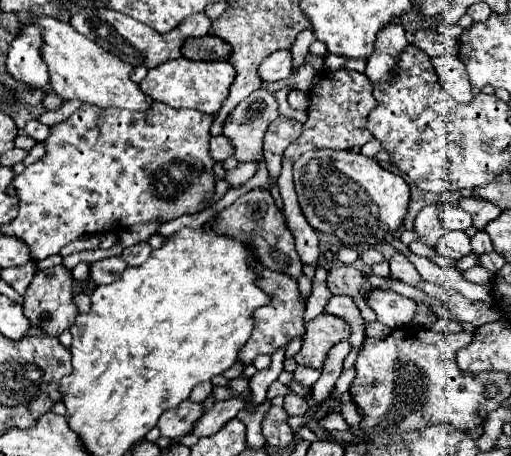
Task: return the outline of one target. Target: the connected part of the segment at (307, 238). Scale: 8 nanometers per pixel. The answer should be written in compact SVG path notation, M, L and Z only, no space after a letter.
M283 159L283 169L277 179L279 193L283 199L283 215L287 219L287 227L295 239L295 247L299 251L299 257L303 263L311 263L317 267L317 257L319 257L319 239L315 229L307 223L305 215L301 213L301 207L297 203L297 193L293 189L293 163L291 159Z

